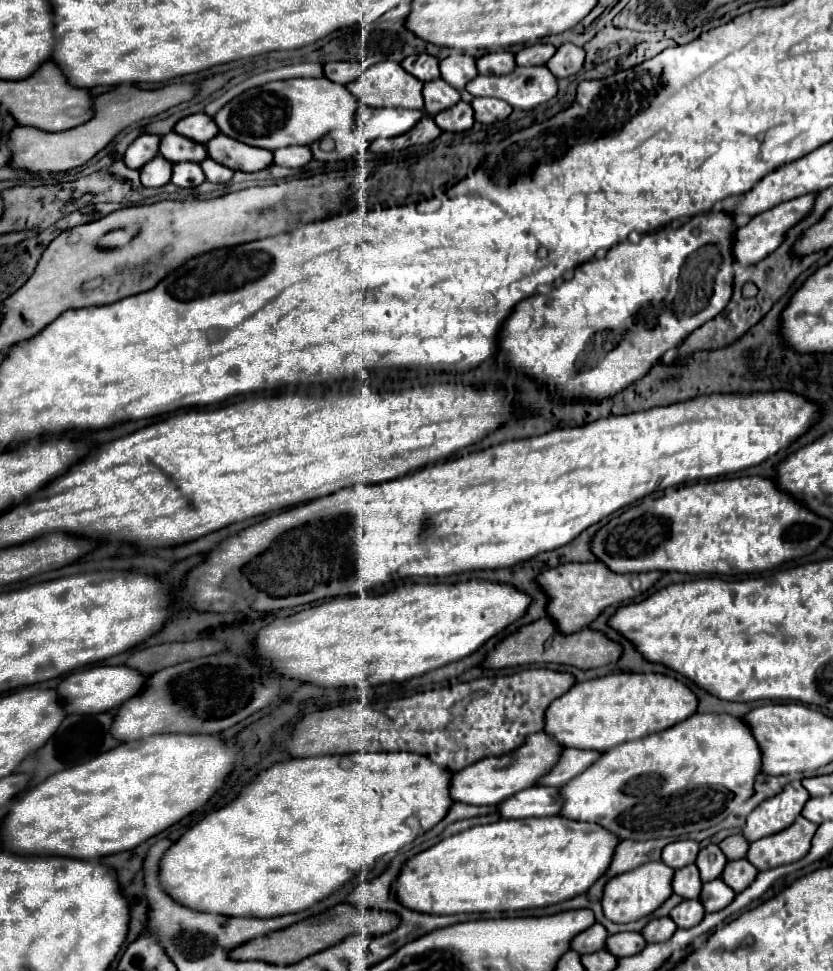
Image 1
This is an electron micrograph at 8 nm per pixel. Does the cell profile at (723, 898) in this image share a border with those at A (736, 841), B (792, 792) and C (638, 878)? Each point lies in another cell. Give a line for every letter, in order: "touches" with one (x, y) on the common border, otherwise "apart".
A: apart
B: apart
C: apart

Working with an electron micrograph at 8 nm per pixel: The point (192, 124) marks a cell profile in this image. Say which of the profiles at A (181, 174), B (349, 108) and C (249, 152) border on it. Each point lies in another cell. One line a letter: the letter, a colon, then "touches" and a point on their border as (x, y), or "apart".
A: apart
B: touches (216, 125)
C: touches (211, 138)

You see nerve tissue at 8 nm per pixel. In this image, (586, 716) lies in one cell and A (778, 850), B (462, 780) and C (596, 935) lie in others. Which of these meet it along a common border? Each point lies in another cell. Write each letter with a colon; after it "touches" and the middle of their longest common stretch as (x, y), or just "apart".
A: apart
B: touches (555, 735)
C: apart

